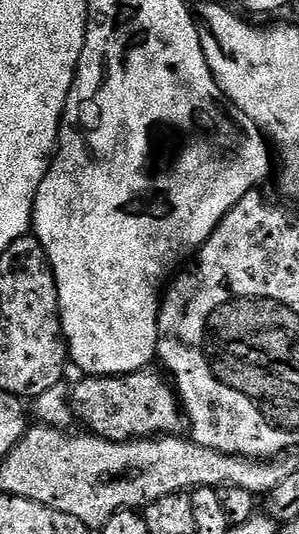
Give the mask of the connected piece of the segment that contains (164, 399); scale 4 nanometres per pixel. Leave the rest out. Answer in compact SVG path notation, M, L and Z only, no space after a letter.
M145 368L143 370L135 370L133 374L118 374L115 376L84 376L79 380L80 383L77 384L73 390L70 390L70 410L74 415L74 418L77 418L78 421L81 422L82 425L85 426L87 433L89 435L105 438L106 440L110 440L111 442L131 442L133 440L139 440L141 438L155 438L157 436L172 436L177 433L176 430L179 426L182 426L182 408L178 403L178 399L174 393L173 387L171 385L168 386L163 382L162 379L159 378L156 374L151 374L151 369Z

